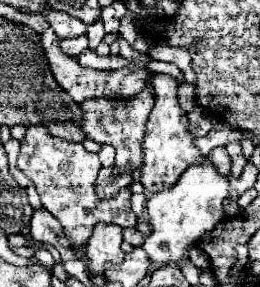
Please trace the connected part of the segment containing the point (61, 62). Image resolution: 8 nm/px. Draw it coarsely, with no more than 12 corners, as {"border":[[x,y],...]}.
{"border":[[49,28],[41,44],[57,84],[77,102],[131,100],[147,68],[83,68]]}

